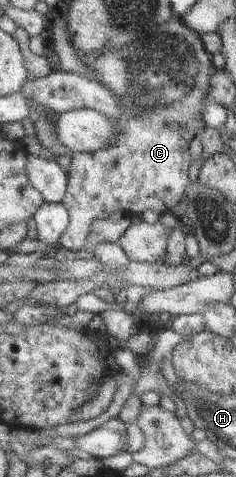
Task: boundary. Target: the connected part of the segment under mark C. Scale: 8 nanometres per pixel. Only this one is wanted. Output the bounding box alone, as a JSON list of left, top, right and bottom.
[61,19,216,255]

